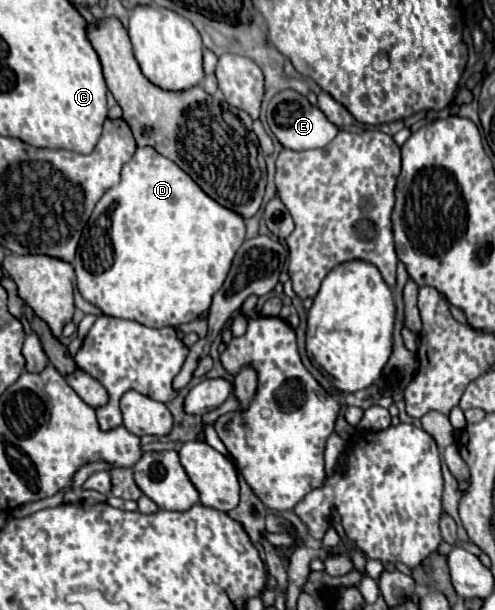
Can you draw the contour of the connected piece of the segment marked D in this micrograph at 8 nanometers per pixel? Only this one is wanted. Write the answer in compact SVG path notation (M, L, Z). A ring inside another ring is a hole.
M139 147L135 151L133 159L123 167L121 183L111 187L97 201L97 205L95 205L95 209L93 209L93 213L91 213L83 233L81 233L81 239L79 239L79 245L77 245L77 255L75 255L75 261L73 261L73 267L75 267L75 273L77 273L77 289L79 289L79 293L83 295L85 301L97 305L105 315L131 319L131 321L137 321L145 327L155 327L155 329L179 327L181 323L189 323L189 321L197 319L203 311L207 311L211 307L211 299L221 289L221 285L223 285L223 281L229 273L231 261L233 261L237 249L243 245L243 241L245 241L245 221L243 221L243 217L239 217L237 213L221 207L209 195L205 195L201 191L201 187L181 167L177 167L171 159L159 155L153 147Z

